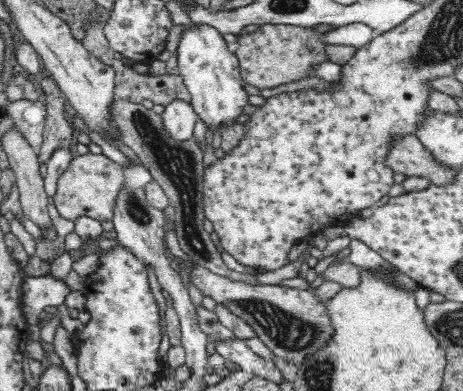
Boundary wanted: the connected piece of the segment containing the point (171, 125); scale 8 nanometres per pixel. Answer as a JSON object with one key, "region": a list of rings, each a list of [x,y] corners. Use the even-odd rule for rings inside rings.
{"region":[[[174,99],[165,106],[161,115],[166,129],[174,135],[174,139],[188,140],[193,136],[198,116],[190,102]]]}

